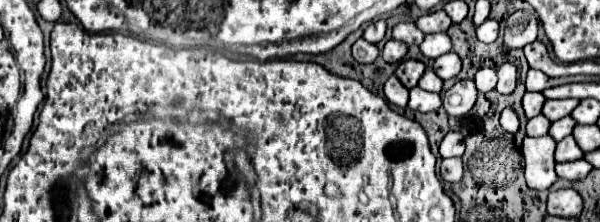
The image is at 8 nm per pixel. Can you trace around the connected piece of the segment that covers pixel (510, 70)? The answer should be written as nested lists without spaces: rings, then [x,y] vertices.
[[[506,62],[506,64],[502,64],[498,68],[498,86],[496,86],[496,90],[500,94],[510,94],[516,88],[516,80],[518,80],[516,66],[510,64],[510,62]]]

